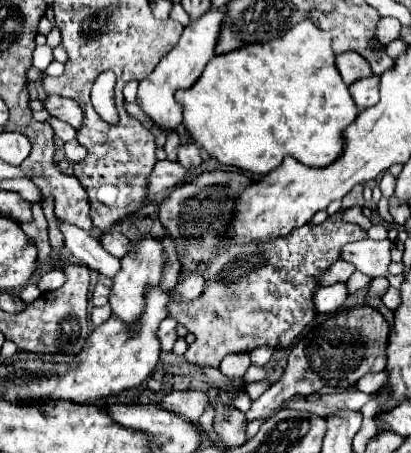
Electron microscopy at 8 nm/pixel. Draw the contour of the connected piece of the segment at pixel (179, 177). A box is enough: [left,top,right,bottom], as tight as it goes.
[149,159,191,195]

